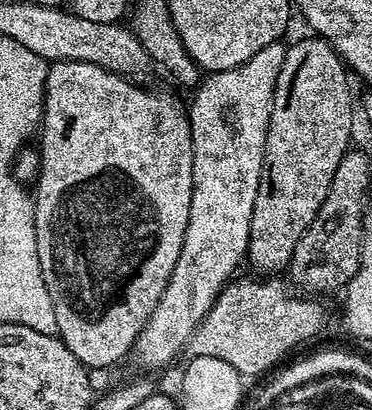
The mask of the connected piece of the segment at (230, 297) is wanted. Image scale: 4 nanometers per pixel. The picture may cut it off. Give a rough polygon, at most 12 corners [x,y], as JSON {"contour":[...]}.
{"contour":[[282,279],[223,287],[184,353],[269,374],[326,325]]}

